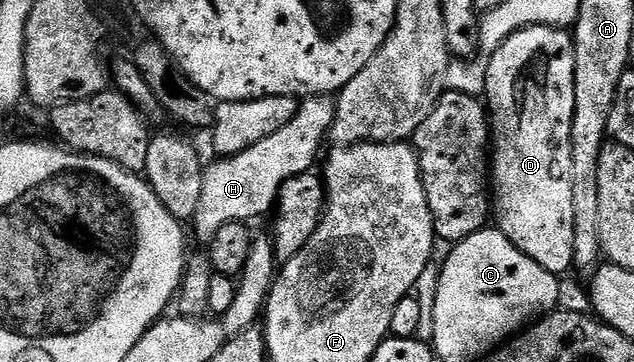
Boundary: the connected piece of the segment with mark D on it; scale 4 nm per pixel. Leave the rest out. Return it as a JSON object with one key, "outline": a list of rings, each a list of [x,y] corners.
{"outline":[[[533,25],[527,29],[516,31],[495,53],[489,54],[486,61],[486,91],[485,104],[488,106],[490,131],[492,134],[492,217],[496,222],[498,232],[503,233],[509,241],[528,259],[540,263],[547,271],[555,275],[571,272],[574,263],[574,248],[572,235],[572,119],[576,107],[576,91],[574,90],[574,72],[576,59],[574,58],[574,39],[565,28],[552,25]]]}

